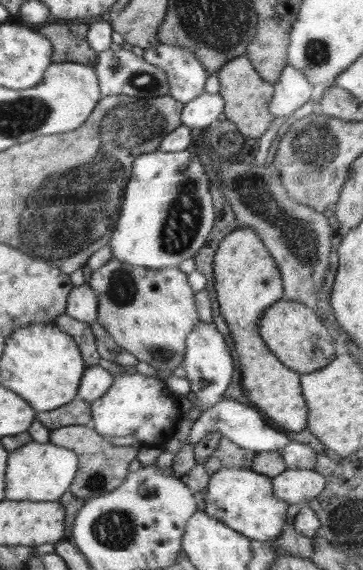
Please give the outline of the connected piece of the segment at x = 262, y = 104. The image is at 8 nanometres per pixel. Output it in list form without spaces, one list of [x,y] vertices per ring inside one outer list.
[[[247,55],[234,58],[234,60],[223,64],[216,73],[219,82],[217,92],[225,102],[224,114],[228,121],[236,125],[236,129],[246,139],[260,138],[271,127],[274,116],[269,112],[269,102],[273,97],[275,88],[270,82],[266,82],[254,70]]]

